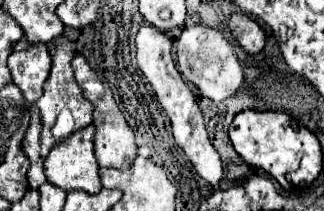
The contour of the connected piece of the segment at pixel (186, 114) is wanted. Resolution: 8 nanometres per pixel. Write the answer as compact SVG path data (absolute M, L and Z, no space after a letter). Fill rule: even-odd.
M142 25L138 35L136 35L136 61L140 71L146 75L148 83L152 85L162 109L166 111L166 115L170 117L172 123L172 133L176 143L184 149L186 157L190 159L190 163L194 165L196 173L210 185L218 185L222 181L222 161L220 155L216 153L214 145L208 139L206 127L204 127L204 119L202 119L202 111L196 103L194 93L190 91L190 87L184 83L182 75L178 73L174 59L172 59L172 41L166 33L154 29L152 25Z

